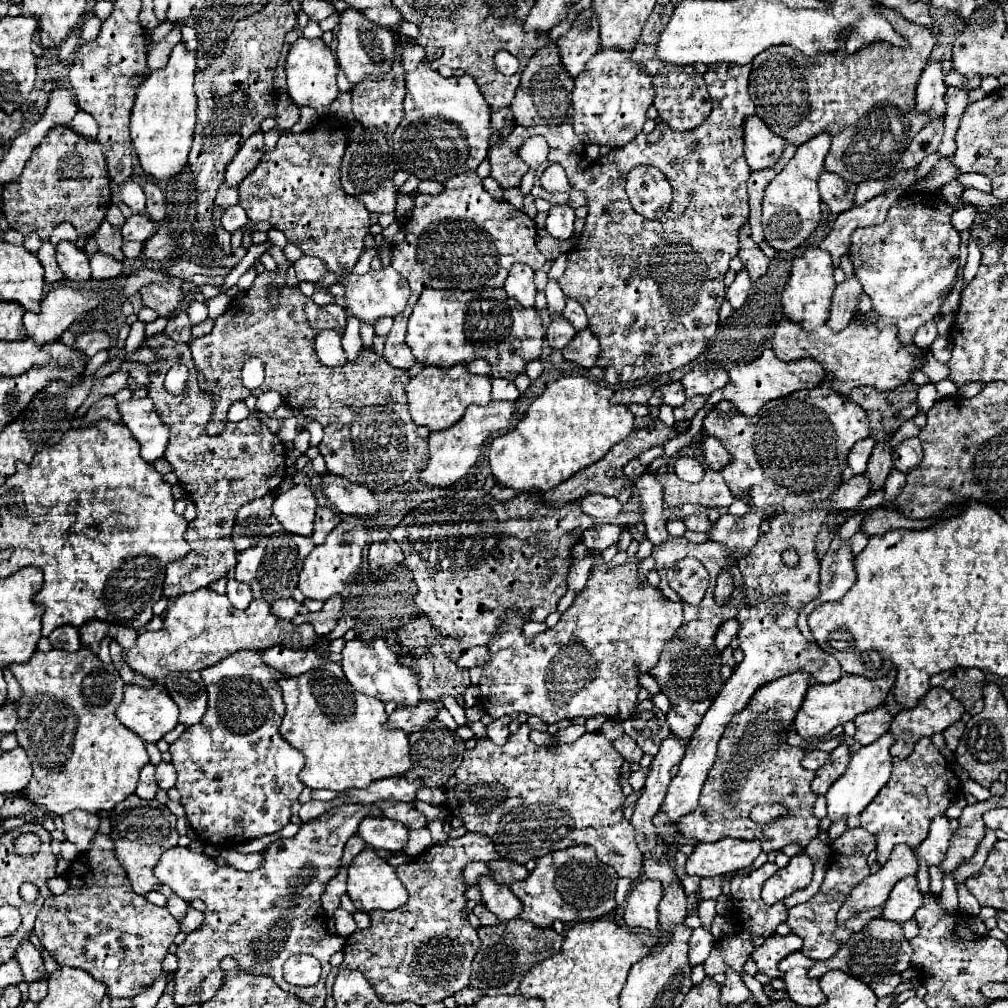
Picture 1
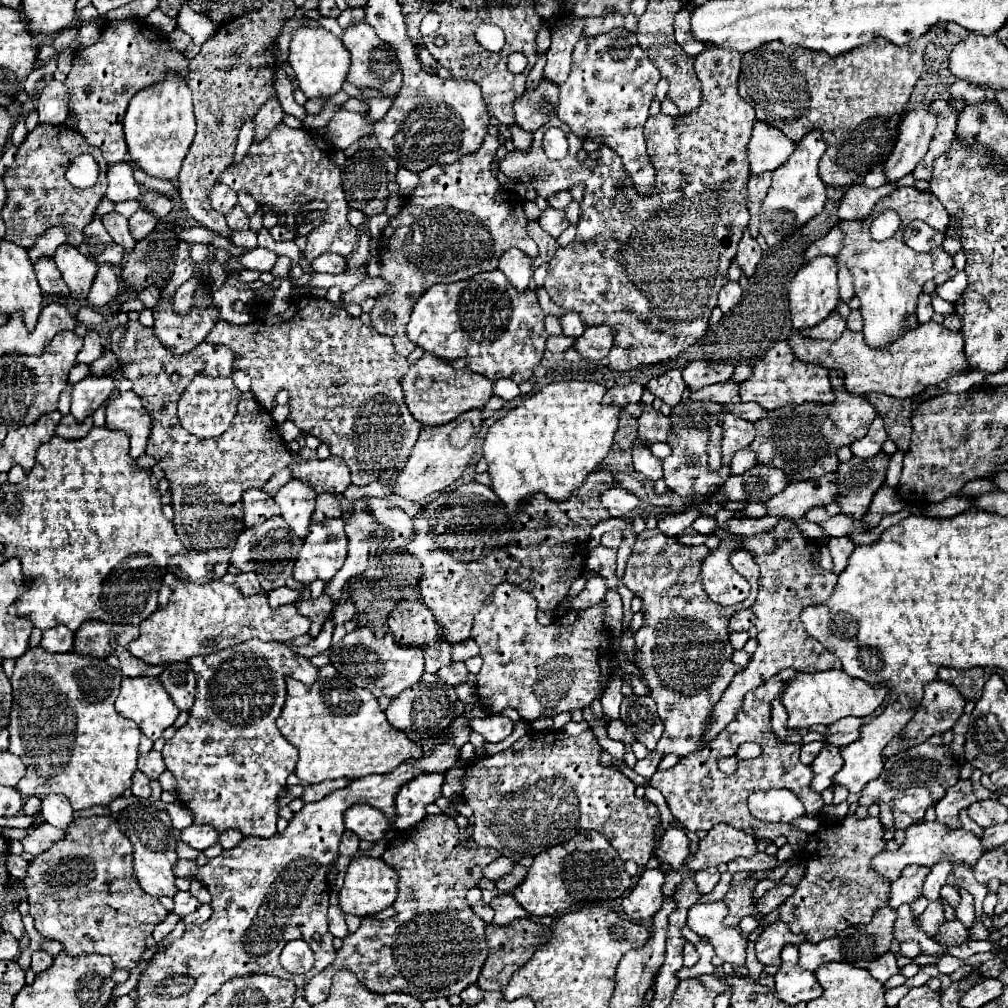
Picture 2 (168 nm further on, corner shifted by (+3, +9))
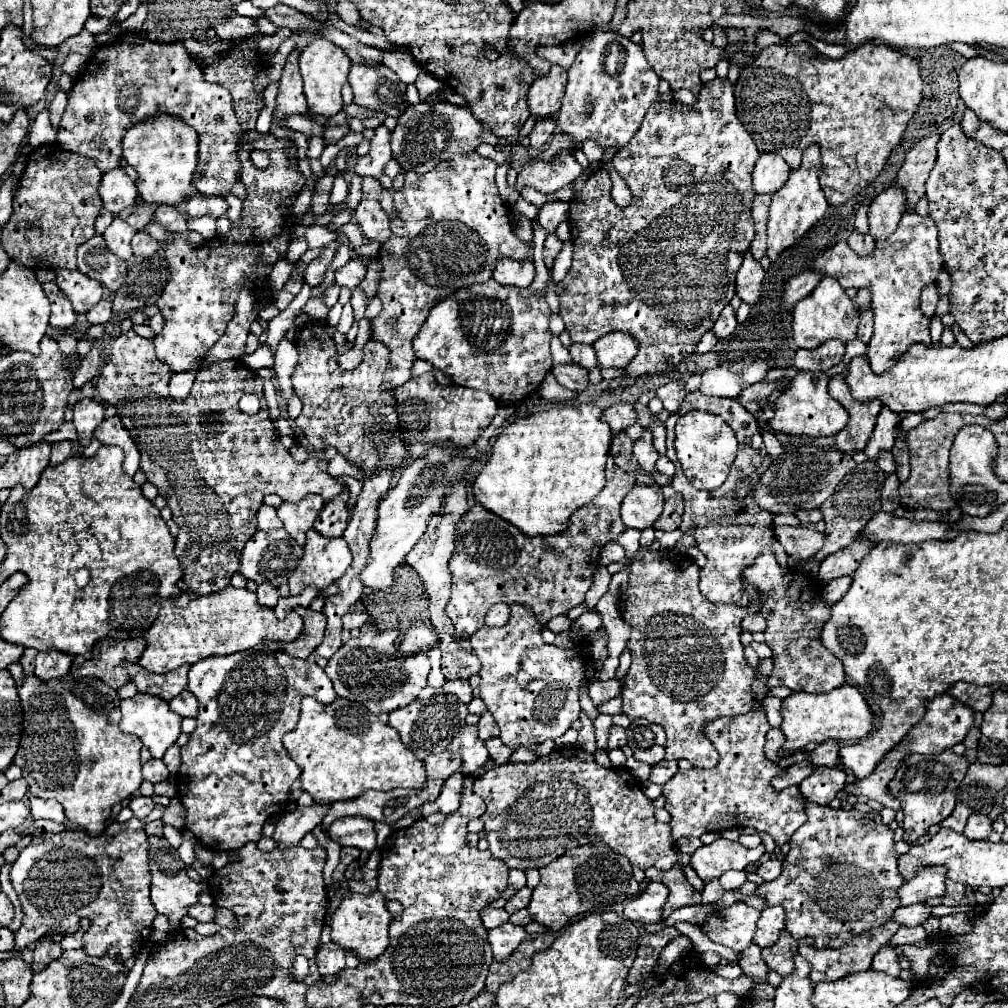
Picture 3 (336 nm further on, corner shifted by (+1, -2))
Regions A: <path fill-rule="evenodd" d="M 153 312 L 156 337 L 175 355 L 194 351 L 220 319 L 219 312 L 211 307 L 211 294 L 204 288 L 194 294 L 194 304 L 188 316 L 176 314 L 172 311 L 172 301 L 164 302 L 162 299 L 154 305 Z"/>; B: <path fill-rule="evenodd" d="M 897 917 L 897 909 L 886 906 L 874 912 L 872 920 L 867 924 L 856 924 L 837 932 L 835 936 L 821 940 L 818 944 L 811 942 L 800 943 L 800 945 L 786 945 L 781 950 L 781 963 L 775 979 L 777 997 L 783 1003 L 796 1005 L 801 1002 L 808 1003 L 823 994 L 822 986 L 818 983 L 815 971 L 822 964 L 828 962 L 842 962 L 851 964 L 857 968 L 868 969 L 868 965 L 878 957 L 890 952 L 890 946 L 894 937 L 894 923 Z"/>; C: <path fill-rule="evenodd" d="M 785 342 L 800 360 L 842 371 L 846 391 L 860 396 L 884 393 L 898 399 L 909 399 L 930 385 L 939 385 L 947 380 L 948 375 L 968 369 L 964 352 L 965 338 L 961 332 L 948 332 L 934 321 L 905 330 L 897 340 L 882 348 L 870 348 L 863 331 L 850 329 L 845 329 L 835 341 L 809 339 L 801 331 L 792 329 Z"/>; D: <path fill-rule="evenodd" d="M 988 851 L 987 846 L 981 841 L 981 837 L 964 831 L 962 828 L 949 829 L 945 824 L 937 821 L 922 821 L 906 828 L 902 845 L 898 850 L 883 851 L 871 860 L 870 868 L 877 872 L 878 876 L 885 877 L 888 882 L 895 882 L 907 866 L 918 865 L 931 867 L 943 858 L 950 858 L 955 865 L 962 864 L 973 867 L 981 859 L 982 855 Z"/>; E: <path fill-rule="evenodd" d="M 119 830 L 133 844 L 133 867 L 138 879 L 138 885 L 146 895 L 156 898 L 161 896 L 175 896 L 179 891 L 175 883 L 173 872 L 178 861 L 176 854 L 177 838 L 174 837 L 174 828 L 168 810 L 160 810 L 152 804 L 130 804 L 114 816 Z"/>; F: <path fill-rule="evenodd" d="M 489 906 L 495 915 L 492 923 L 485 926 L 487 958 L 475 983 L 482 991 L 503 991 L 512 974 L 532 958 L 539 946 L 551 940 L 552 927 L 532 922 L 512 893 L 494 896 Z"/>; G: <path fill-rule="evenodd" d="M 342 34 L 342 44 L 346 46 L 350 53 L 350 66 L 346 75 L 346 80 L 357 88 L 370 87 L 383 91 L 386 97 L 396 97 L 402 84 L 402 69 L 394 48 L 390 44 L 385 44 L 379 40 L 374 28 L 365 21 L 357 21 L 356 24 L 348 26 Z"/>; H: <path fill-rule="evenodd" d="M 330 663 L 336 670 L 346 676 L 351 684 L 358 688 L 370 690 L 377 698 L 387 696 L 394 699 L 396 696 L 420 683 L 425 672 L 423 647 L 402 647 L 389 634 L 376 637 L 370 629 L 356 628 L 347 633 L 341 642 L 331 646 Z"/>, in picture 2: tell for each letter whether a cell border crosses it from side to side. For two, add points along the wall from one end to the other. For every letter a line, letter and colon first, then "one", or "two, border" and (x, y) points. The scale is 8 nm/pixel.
A: one
B: two, border (798, 945), (798, 964), (804, 969), (814, 972)
C: one
D: one
E: one
F: two, border (527, 917), (515, 918), (510, 923), (505, 923), (501, 926), (491, 923)
G: one
H: one

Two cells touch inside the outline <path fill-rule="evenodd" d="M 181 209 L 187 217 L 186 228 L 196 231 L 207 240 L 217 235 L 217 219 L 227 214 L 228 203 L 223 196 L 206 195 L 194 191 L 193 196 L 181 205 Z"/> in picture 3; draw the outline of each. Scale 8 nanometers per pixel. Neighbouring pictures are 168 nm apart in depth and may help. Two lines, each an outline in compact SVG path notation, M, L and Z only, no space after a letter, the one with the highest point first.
M194 191L193 196L181 205L182 212L186 217L200 217L201 215L212 215L216 219L228 212L228 203L223 196L206 195Z
M201 215L200 217L187 217L186 228L190 231L196 231L207 239L212 239L216 234L217 219L212 215Z

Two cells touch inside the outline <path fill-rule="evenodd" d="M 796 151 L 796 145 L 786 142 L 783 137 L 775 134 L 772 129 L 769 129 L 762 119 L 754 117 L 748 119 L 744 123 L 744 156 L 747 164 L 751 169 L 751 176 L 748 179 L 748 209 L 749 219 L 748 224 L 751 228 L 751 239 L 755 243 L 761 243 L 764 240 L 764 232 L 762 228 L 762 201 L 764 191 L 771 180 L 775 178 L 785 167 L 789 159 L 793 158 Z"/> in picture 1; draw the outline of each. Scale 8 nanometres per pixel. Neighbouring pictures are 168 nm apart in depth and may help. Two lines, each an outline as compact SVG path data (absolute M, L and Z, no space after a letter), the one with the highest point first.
M754 117L744 123L744 156L752 171L774 167L784 156L786 140Z
M786 142L784 149L784 156L782 159L769 169L762 169L762 171L752 171L748 179L748 209L749 219L748 224L751 228L751 239L755 243L761 243L764 240L764 232L762 228L762 201L764 198L764 191L771 180L775 178L785 167L789 159L793 158L796 151L796 145Z

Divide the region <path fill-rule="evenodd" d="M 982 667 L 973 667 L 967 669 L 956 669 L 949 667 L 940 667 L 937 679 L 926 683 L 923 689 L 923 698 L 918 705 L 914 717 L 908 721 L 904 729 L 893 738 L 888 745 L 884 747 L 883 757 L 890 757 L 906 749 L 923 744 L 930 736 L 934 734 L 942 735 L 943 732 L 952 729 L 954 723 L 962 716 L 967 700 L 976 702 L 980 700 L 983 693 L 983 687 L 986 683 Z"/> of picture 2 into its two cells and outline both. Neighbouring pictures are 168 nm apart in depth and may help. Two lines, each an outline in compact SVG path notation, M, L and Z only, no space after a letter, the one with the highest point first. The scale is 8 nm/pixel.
M940 667L937 679L955 686L966 701L976 702L980 700L984 684L986 683L984 674L982 667L967 669Z
M940 679L926 683L923 689L922 701L920 701L916 713L914 713L914 717L912 717L912 719L908 721L908 724L904 726L904 729L884 747L883 757L890 757L905 752L906 749L912 746L923 744L923 742L926 742L926 740L934 734L942 735L943 732L952 729L954 723L962 716L965 704L966 700L952 684L943 682Z

